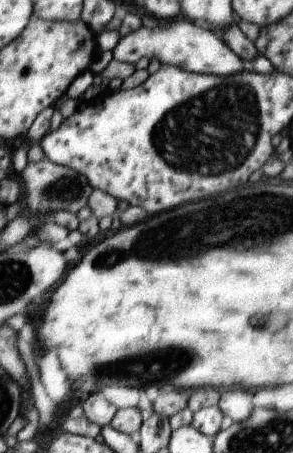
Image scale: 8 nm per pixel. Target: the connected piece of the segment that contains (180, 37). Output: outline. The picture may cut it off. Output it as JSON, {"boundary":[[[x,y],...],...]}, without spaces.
{"boundary":[[[186,17],[176,19],[162,29],[142,27],[136,33],[124,37],[118,47],[113,49],[113,60],[138,63],[144,57],[156,57],[161,64],[180,67],[188,72],[229,77],[242,72],[242,61],[232,53],[229,45],[218,37],[216,32],[194,25]]]}

